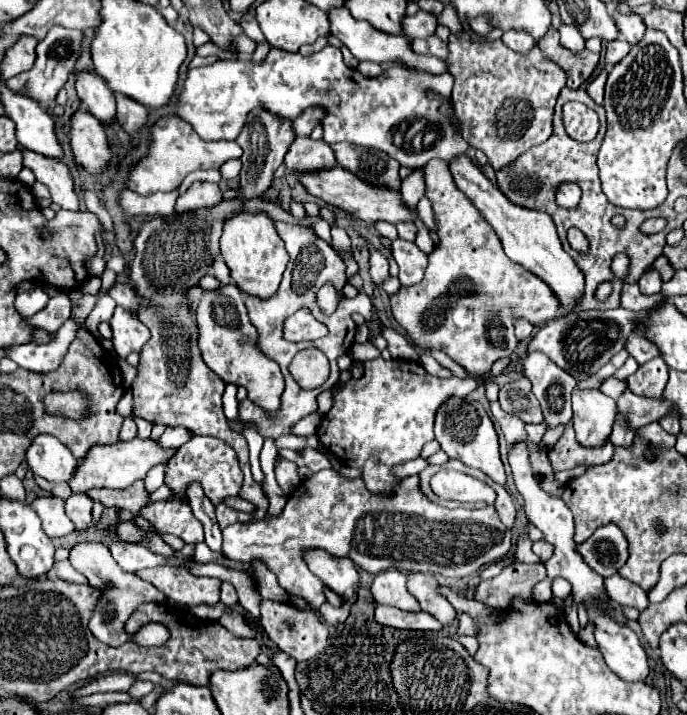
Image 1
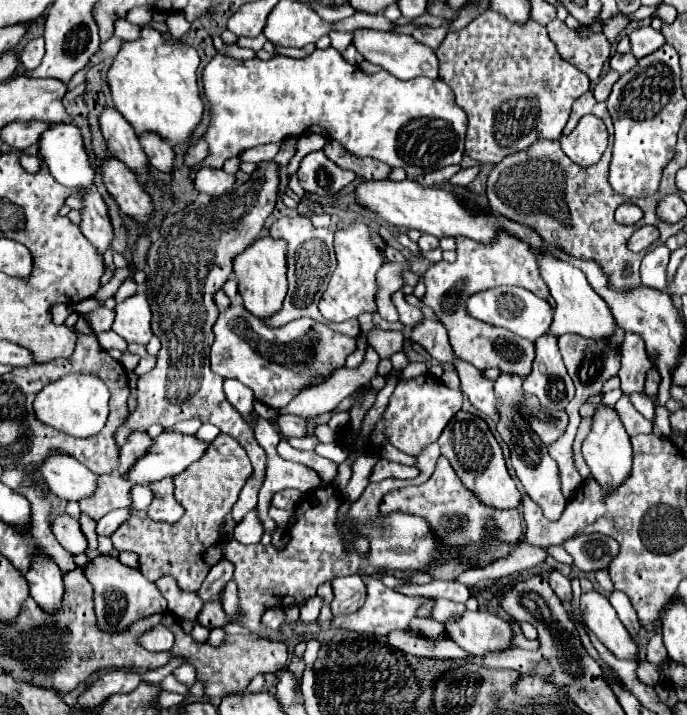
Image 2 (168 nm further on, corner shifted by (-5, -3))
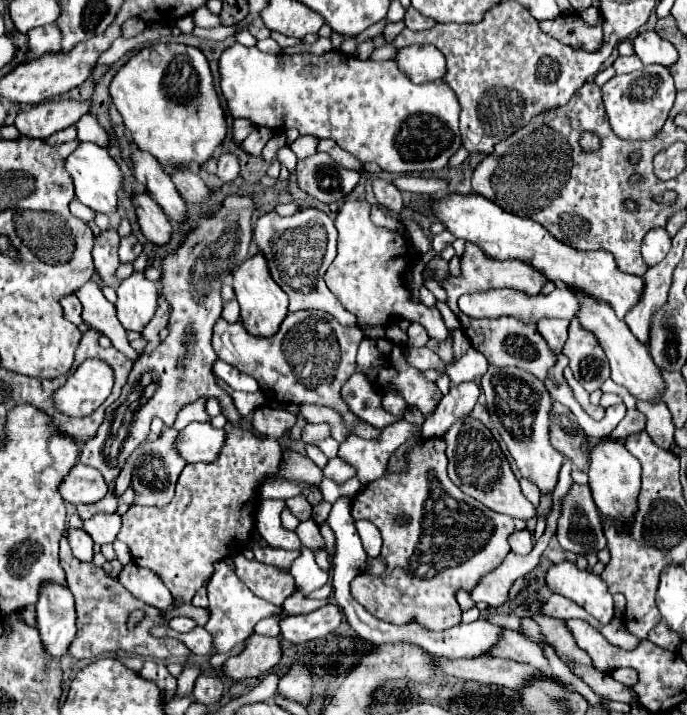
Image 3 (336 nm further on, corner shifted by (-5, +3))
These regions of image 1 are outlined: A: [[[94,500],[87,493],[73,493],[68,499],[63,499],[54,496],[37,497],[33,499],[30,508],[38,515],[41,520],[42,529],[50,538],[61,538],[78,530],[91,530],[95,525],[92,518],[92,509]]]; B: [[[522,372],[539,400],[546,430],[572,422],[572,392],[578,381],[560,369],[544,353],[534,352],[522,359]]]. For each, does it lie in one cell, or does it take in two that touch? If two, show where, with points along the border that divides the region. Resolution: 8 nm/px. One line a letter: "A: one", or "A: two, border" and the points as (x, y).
A: two, border (65, 501), (66, 515), (76, 527)
B: one

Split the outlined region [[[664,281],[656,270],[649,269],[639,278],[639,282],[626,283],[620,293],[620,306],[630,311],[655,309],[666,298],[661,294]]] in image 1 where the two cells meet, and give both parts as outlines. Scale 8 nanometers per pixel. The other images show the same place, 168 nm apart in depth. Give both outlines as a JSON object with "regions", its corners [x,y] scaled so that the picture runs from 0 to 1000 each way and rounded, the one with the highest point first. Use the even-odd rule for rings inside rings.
{"regions":[[[[945,376],[930,389],[930,404],[932,410],[937,413],[955,413],[962,408],[962,400],[967,393],[962,390],[959,382],[955,378]]],[[[929,394],[911,396],[904,403],[902,428],[917,435],[933,435],[936,432],[953,432],[959,422],[965,422],[969,417],[959,408],[955,413],[937,413],[932,410]]]]}

